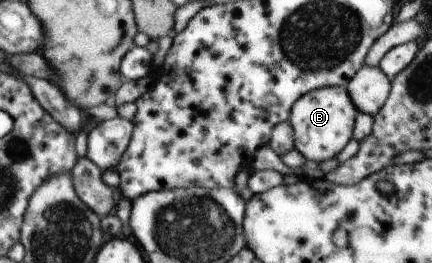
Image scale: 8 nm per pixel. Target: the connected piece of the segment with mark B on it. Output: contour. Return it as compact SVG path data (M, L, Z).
M327 86L307 92L290 109L287 121L293 133L294 149L299 151L305 160L317 163L335 157L351 139L353 119L355 105L346 87Z

